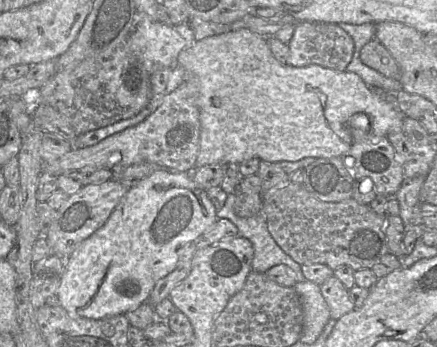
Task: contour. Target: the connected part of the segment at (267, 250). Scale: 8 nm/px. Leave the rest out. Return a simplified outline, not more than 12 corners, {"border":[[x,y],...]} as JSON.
{"border":[[235,194],[217,210],[253,245],[251,270],[284,264],[307,280],[301,265],[270,235],[264,215],[236,215]]}

